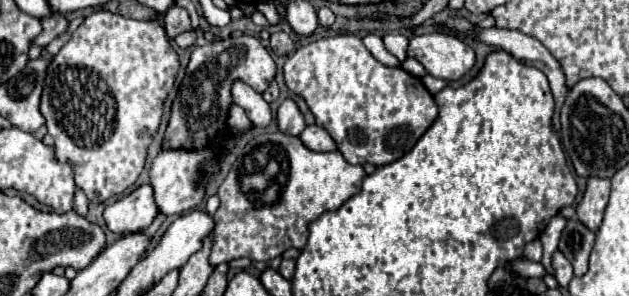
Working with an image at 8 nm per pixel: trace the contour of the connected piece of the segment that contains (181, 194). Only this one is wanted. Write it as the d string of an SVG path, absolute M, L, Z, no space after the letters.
M230 104L224 132L216 134L206 148L194 148L194 152L190 152L186 148L172 148L172 150L160 152L154 158L152 168L150 168L150 184L154 188L154 200L160 208L160 212L166 216L174 216L174 214L194 210L204 200L208 184L222 170L222 162L220 162L222 152L226 152L226 154L232 152L236 148L240 136L250 128L252 128L252 124L250 124L246 112L242 112L242 108L238 108L238 104Z

